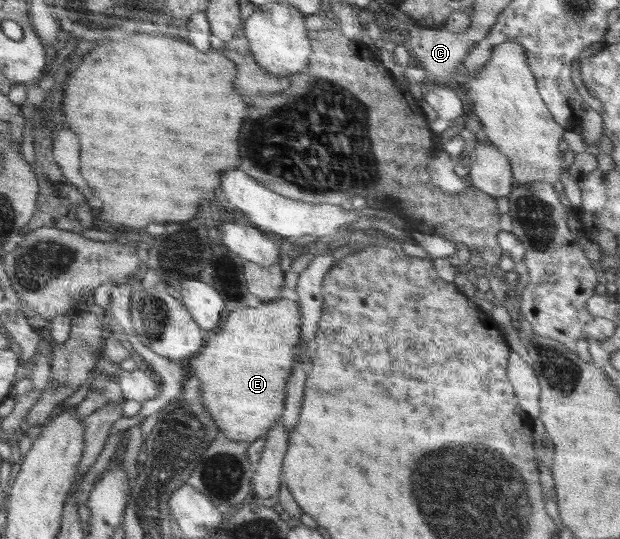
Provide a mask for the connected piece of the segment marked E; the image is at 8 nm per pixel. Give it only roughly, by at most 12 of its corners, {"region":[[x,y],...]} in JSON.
{"region":[[295,298],[231,311],[186,360],[231,441],[279,420]]}

